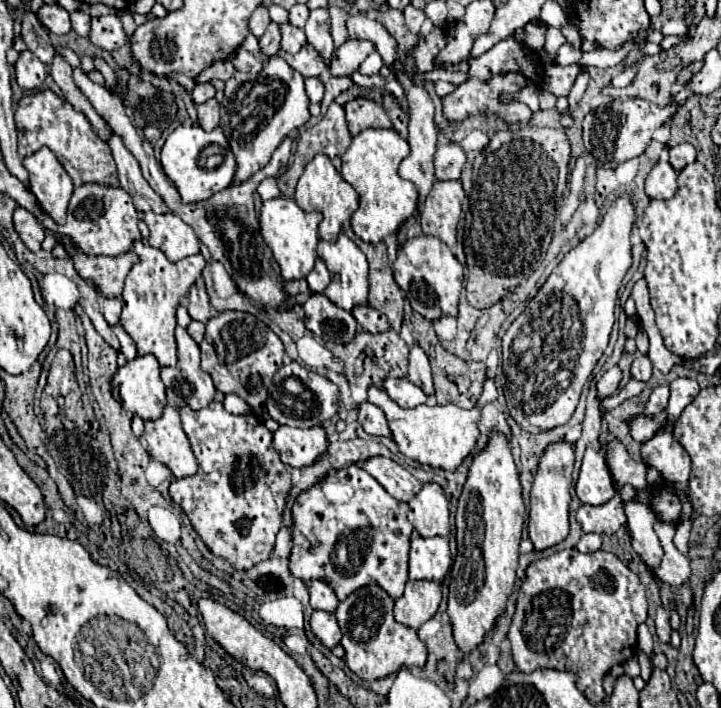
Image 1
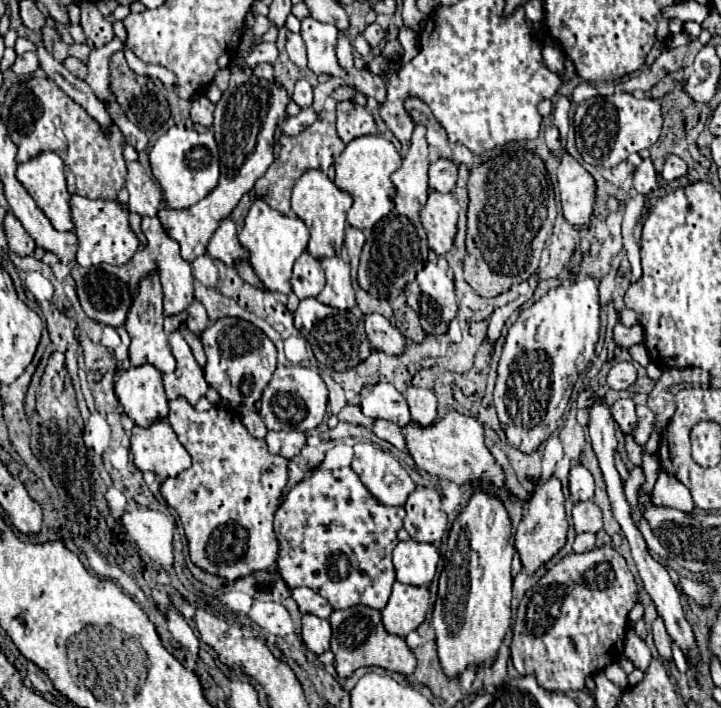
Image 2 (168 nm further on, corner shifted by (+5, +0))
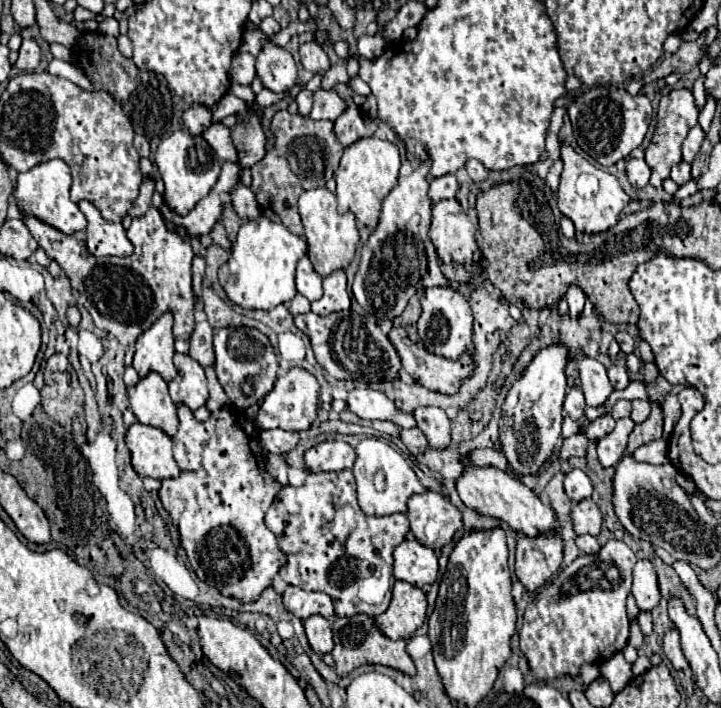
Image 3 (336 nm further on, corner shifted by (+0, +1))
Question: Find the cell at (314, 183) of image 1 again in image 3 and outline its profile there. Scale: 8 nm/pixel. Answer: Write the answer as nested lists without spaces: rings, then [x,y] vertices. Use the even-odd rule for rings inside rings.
[[[316,187],[308,189],[298,199],[298,211],[302,217],[306,243],[308,243],[308,257],[314,265],[314,269],[326,277],[336,269],[346,269],[348,263],[354,257],[356,243],[358,243],[358,229],[354,213],[338,213],[336,207],[336,195],[328,191],[328,187]]]

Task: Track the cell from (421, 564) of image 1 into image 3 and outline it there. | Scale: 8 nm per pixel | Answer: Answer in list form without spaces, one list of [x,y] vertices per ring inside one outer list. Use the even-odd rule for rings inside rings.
[[[402,541],[394,551],[394,577],[422,589],[432,585],[438,577],[436,553],[418,541]]]

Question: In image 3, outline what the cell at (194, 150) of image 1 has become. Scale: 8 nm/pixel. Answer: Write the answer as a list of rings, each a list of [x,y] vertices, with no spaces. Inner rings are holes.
[[[184,129],[180,131],[174,131],[168,139],[164,139],[158,149],[156,149],[156,155],[154,155],[154,161],[158,165],[158,171],[162,175],[162,181],[166,185],[166,195],[164,195],[164,201],[180,215],[186,215],[190,209],[194,209],[194,205],[206,197],[212,189],[212,185],[218,181],[218,175],[220,175],[220,159],[216,155],[216,151],[208,145],[208,155],[204,155],[200,159],[198,151],[196,155],[188,153],[188,149],[194,145],[198,149],[198,143],[202,143],[204,139],[198,135],[198,137],[190,137]]]

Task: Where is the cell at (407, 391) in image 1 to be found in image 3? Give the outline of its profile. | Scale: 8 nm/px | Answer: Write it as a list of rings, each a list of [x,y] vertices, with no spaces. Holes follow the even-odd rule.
[[[364,387],[364,389],[354,389],[348,395],[348,409],[356,413],[362,419],[382,419],[382,421],[392,421],[398,427],[416,427],[416,421],[410,413],[402,413],[396,407],[396,401],[392,401],[386,393]]]

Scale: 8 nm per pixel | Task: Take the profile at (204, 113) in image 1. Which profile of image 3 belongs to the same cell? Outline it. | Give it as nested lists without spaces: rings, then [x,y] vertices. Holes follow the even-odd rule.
[[[206,105],[190,107],[182,119],[190,135],[202,135],[212,125],[212,107]]]

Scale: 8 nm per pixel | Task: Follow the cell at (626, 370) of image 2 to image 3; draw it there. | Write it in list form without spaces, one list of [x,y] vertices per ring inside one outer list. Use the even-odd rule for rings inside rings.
[[[612,365],[608,369],[608,377],[610,377],[610,383],[614,389],[626,389],[628,383],[630,383],[630,377],[628,377],[628,369],[622,367],[622,365]]]

